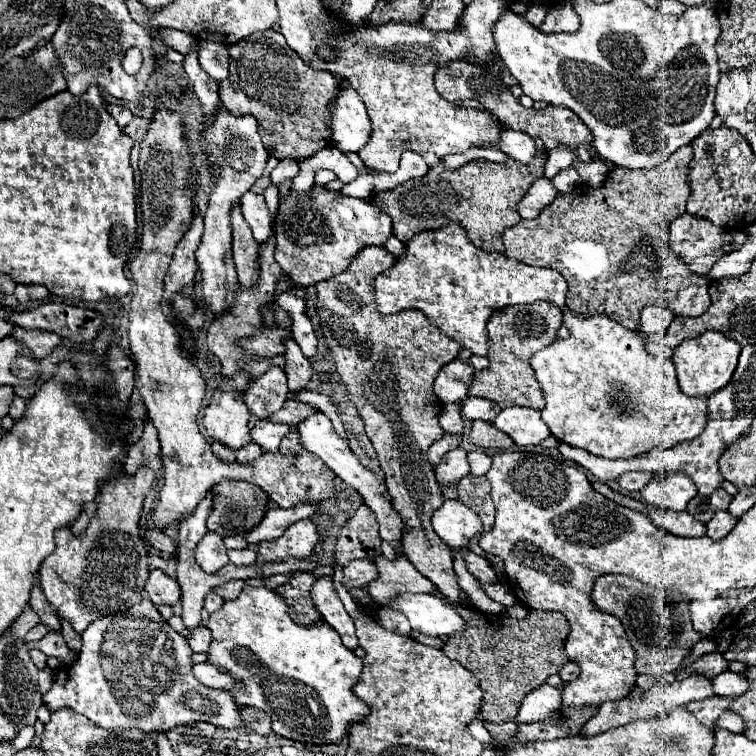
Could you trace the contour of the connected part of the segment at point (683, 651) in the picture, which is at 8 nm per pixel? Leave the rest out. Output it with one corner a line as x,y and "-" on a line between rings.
606,574
596,580
592,600
600,610
614,614
624,624
626,636
636,652
638,674
658,676
674,672
690,656
694,644
702,640
702,634
692,626
688,610
690,598
686,598
686,594
658,590
624,574

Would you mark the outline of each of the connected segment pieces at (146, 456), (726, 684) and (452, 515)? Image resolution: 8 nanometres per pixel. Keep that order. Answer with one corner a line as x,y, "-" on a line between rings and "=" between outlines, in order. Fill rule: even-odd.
146,418
146,420
144,420
142,438
128,448
128,458
126,458
126,462
124,462
124,472
132,476
142,464
150,462
150,460
152,460
154,456
158,456
158,454
160,454
158,432
156,432
154,424
=
726,670
712,680
712,688
714,688
714,694
718,694
718,696
734,698
734,696
740,696
742,692
746,692
748,680
740,674
734,674
734,672
=
444,500
444,504
432,516
432,526
448,548
460,550
466,548
470,538
480,532
482,522
460,500

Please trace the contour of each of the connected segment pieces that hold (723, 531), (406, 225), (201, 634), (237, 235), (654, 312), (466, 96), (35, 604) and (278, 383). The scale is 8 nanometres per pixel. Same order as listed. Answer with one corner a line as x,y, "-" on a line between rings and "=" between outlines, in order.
716,512
714,518
706,524
706,528
708,528
706,536
714,538
714,540
720,540
720,538
724,538
726,534
730,534
730,530
734,528
736,522
738,522
738,518
732,516
730,512
=
536,152
530,164
522,164
512,158
506,162
476,160
452,172
446,172
440,160
424,178
408,180
390,192
378,194
372,202
392,218
392,234
402,242
408,242
420,230
438,230
450,222
458,222
466,228
476,248
502,254
502,234
520,222
516,212
518,202
524,198
532,182
544,176
546,158
546,152
=
202,624
188,634
188,644
190,644
190,648
192,648
194,652
208,652
210,642
212,642
212,634
210,634
210,630
208,630
206,626
202,626
=
236,202
230,210
230,222
232,222
232,236
234,236
234,264
238,270
238,280
242,286
250,288
258,282
258,246
252,238
250,226
246,224
242,216
242,206
=
646,306
642,310
642,318
640,318
640,332
650,336
650,334
658,334
662,336
668,328
670,328
670,322
674,320
674,314
668,306
=
454,60
454,62
448,62
446,66
438,68
438,72
434,76
434,84
436,84
436,90
440,92
440,96
450,102
458,102
458,100
482,102
490,112
494,112
500,118
500,122
504,126
508,126
512,130
522,130
522,132
530,134
532,138
540,138
548,150
558,148
558,146
568,146
570,150
576,150
580,144
586,144
586,146
590,146
588,148
590,156
592,158
598,156
592,146
590,128
572,110
568,110
564,106
546,106
544,110
524,108
520,104
520,100
512,96
508,86
504,86
502,80
496,78
492,72
486,72
486,68
466,64
464,60
=
38,584
32,588
30,606
32,606
32,610
40,616
40,622
42,622
42,624
50,626
52,630
60,630
60,618
56,616
54,608
50,606
50,602
46,602
46,596
44,596
44,592
42,592
42,588
40,588
=
272,366
266,374
262,374
250,384
244,402
248,404
252,414
256,414
258,418
268,418
282,408
286,398
288,398
286,374
278,366

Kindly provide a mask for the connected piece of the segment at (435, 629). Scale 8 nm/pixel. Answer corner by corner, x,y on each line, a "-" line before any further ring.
436,594
396,596
390,602
390,608
406,614
412,630
418,630
426,636
446,638
468,628
458,610
448,600
436,598

